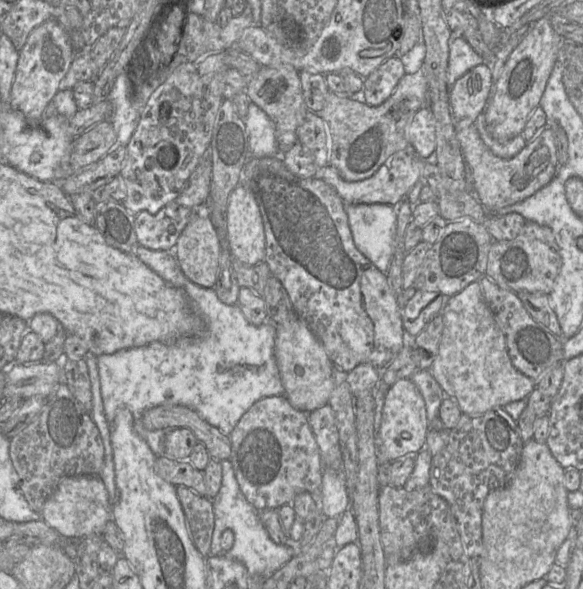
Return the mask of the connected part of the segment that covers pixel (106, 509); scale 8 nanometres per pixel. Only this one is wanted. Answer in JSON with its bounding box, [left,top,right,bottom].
[40,475,112,538]

